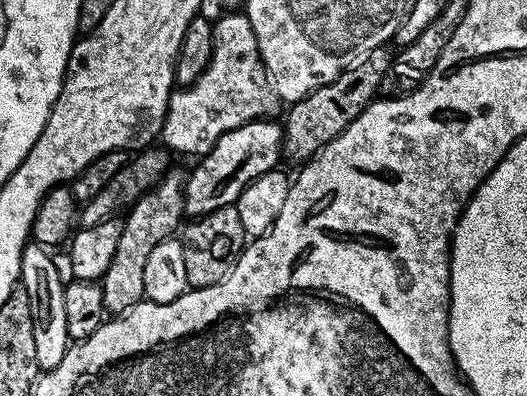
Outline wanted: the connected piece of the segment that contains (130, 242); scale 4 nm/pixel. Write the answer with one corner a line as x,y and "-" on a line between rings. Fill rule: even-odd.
165,172
164,176
125,212
128,214
122,217
122,235
118,235
118,247
114,247
114,259
110,259
110,267
106,267
106,275
98,282
104,296
104,308
109,314
123,315
138,302
145,300
142,282
148,257
154,251
154,247
158,247
158,243
173,236
181,228
180,217
185,216
186,177
183,172
181,174
172,172

